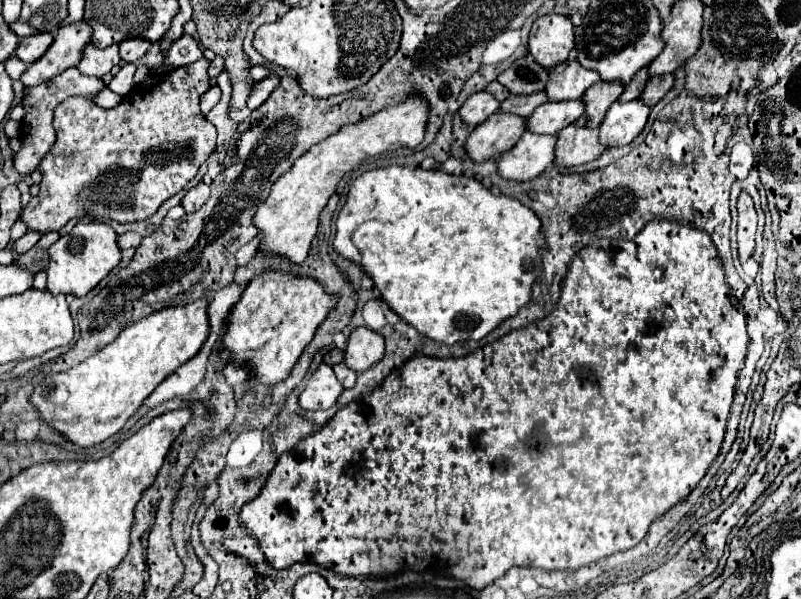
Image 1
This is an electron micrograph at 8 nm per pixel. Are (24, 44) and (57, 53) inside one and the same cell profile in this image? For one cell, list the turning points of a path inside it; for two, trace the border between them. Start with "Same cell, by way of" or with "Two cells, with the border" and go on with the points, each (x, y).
Two cells, with the border (28, 66), (35, 63), (49, 49), (53, 44), (54, 34)

